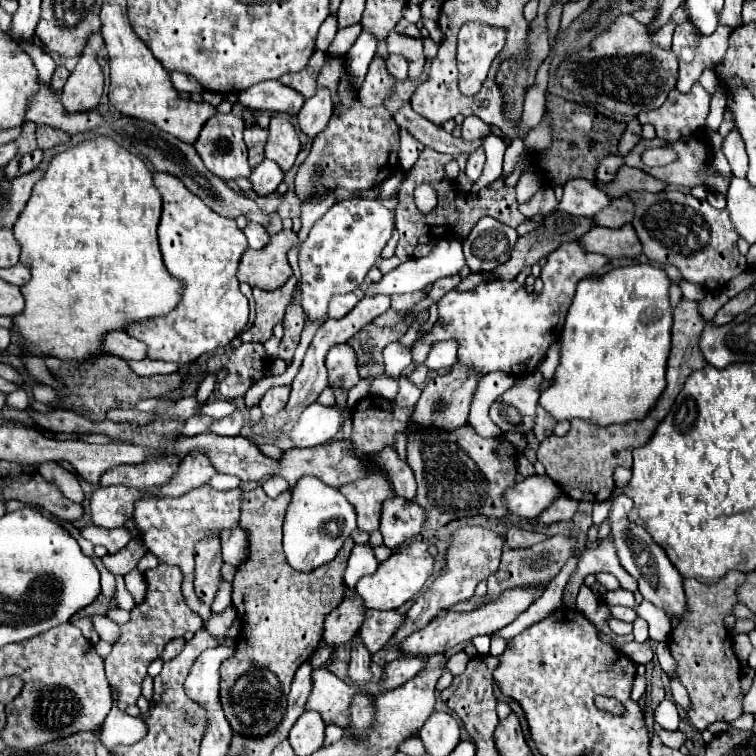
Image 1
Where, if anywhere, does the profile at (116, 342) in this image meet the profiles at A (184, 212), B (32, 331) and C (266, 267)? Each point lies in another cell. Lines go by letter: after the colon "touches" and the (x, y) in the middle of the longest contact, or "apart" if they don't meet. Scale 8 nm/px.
A: touches (139, 341)
B: touches (107, 334)
C: apart

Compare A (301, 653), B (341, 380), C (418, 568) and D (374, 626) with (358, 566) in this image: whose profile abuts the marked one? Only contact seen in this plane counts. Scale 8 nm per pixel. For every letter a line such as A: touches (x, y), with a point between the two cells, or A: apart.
A: touches (346, 565)
B: apart
C: touches (367, 575)
D: apart

